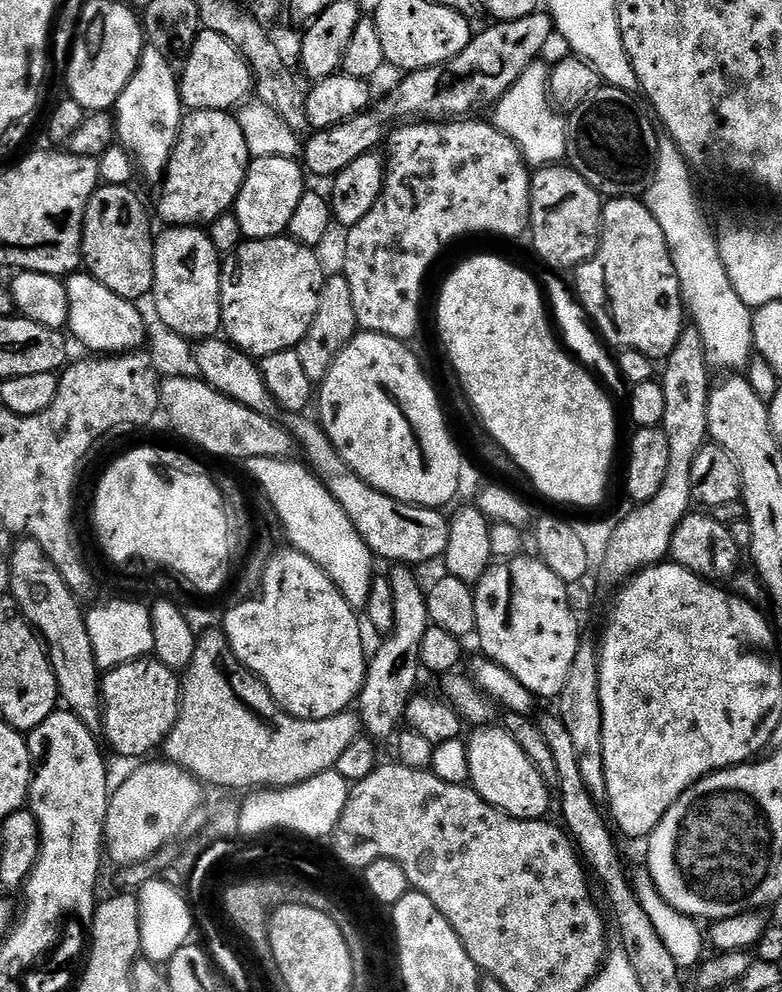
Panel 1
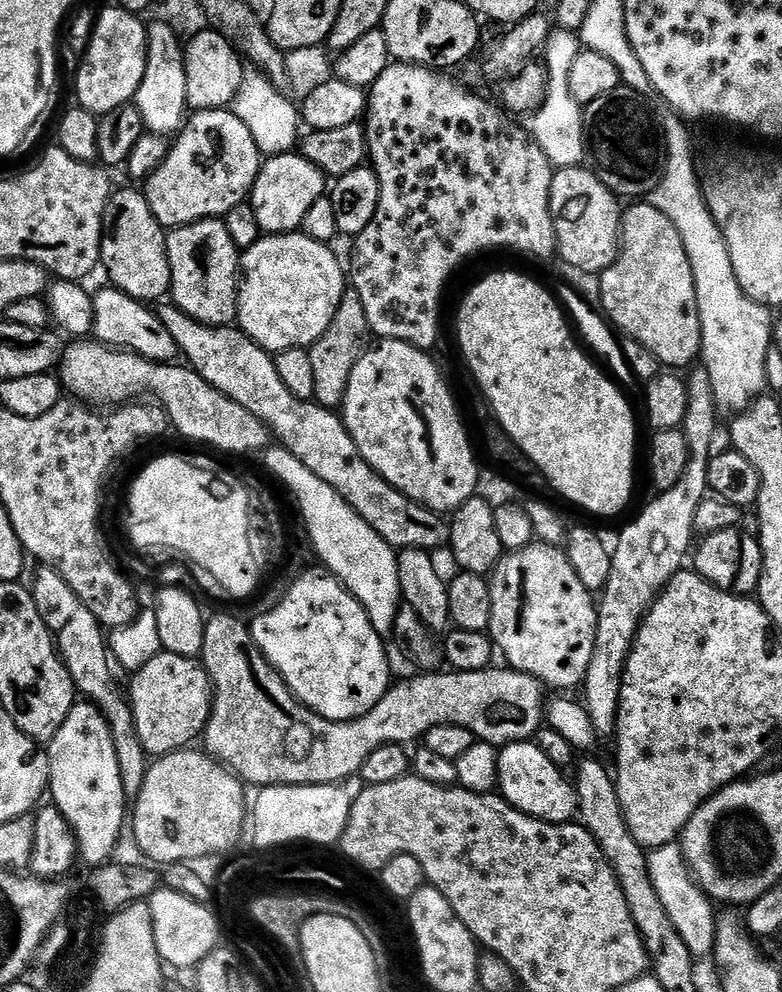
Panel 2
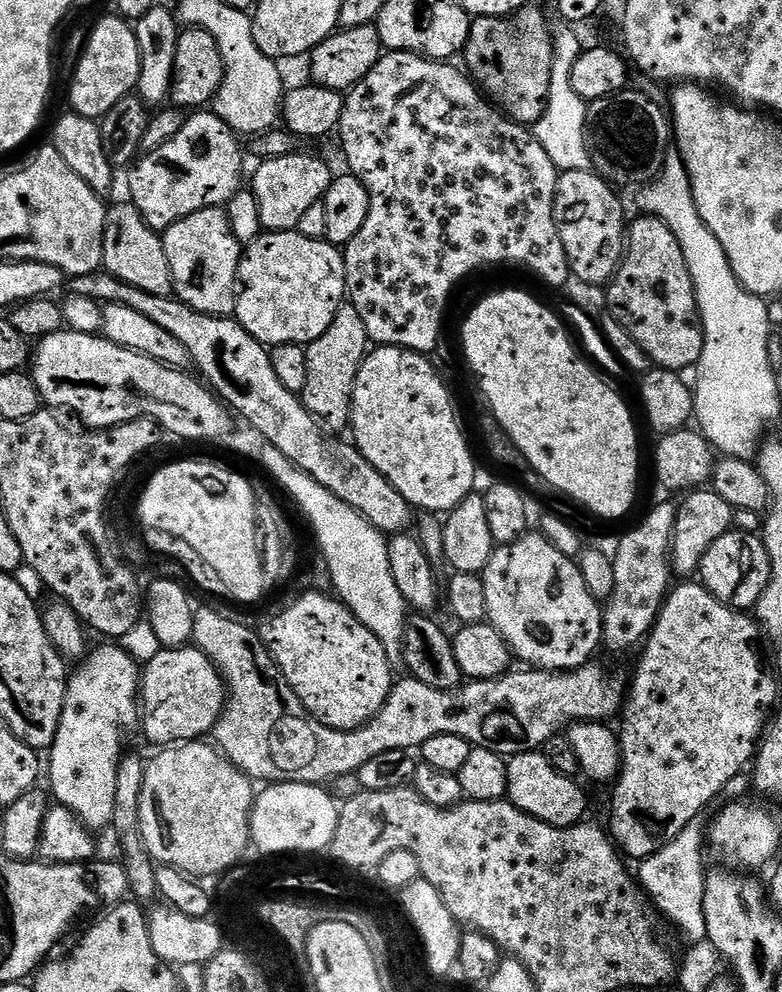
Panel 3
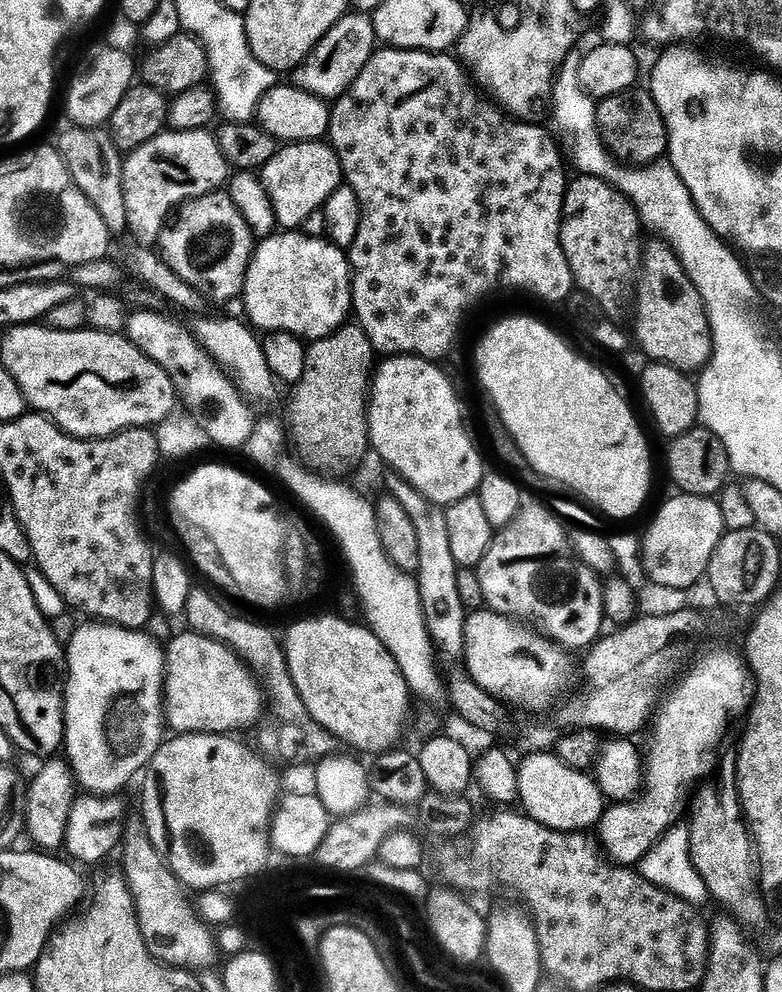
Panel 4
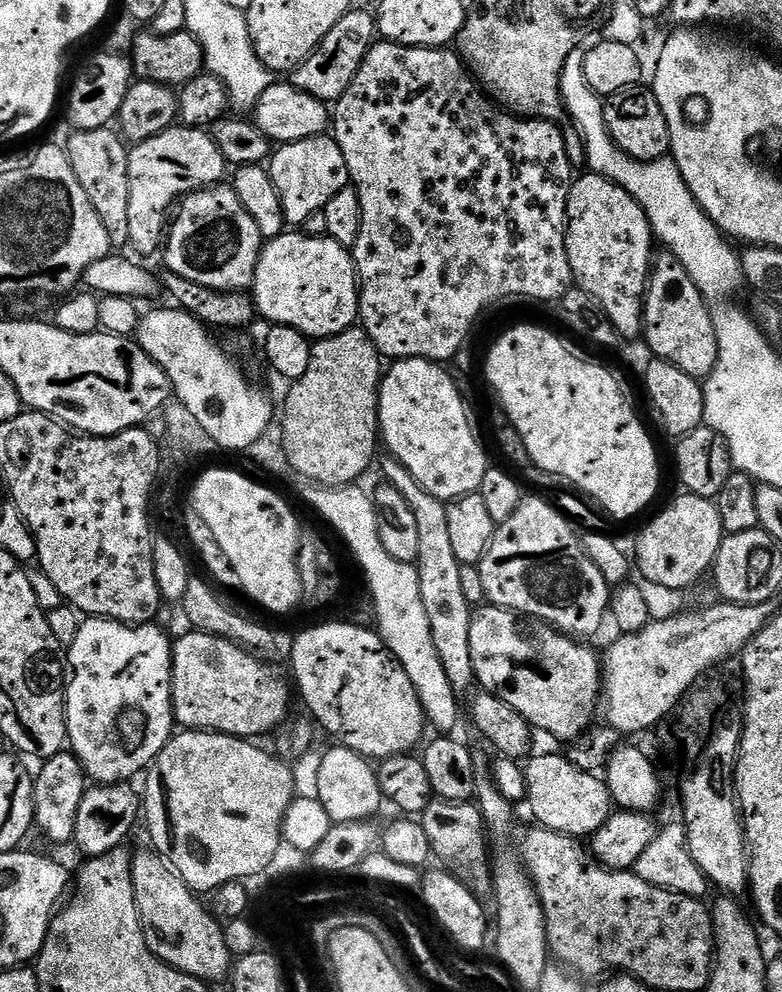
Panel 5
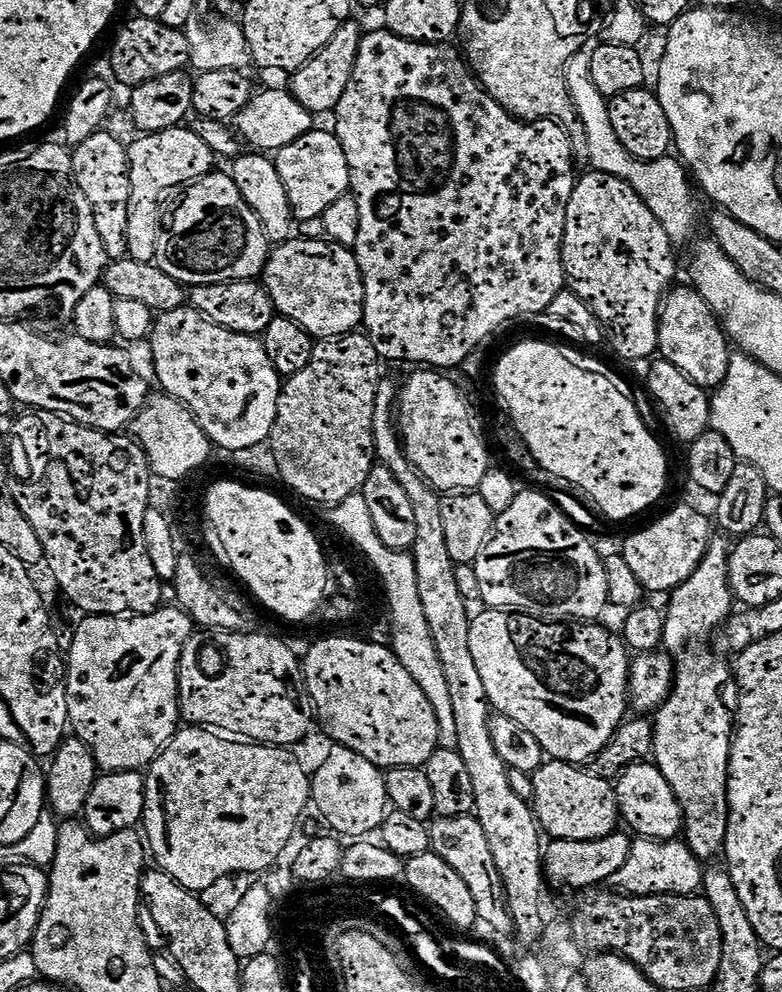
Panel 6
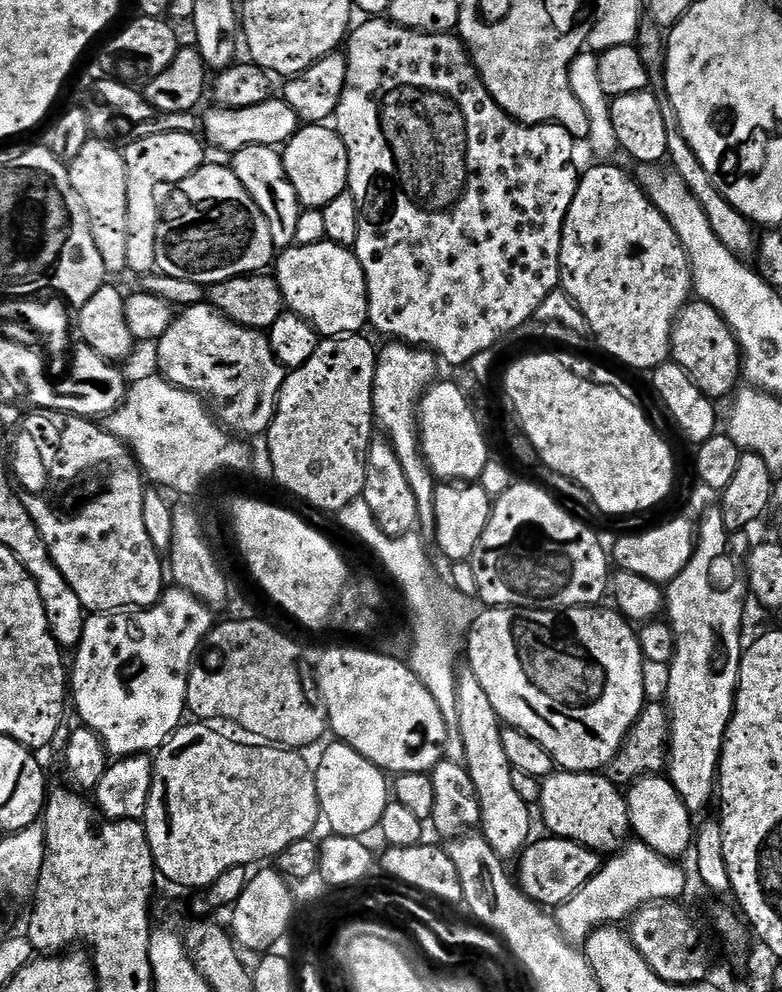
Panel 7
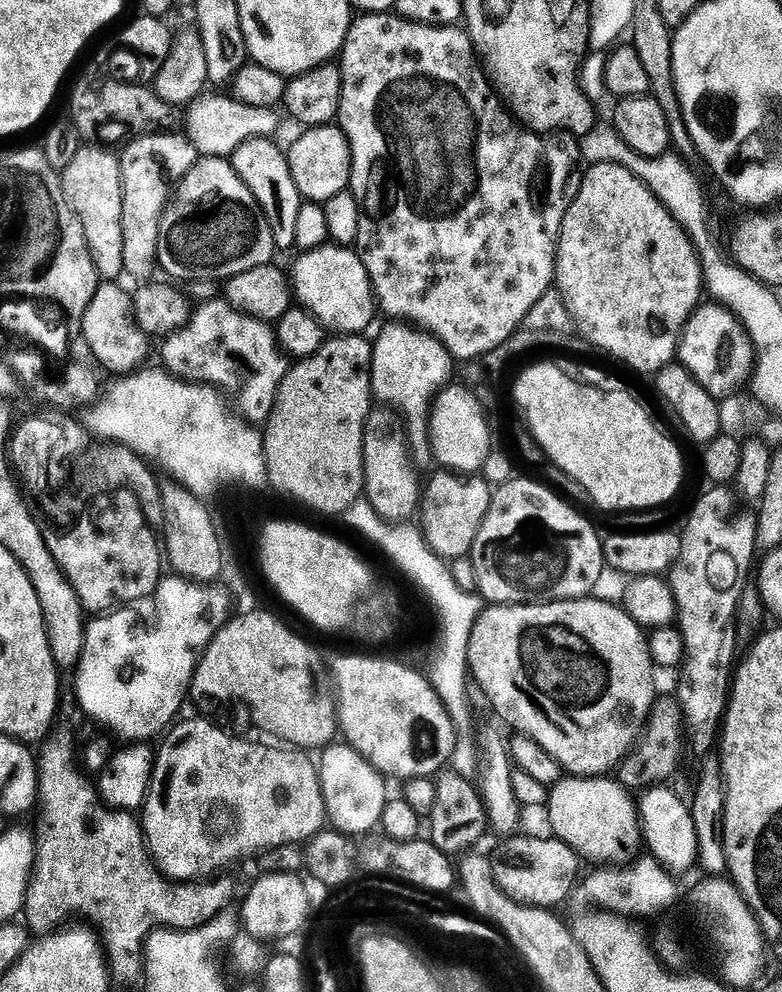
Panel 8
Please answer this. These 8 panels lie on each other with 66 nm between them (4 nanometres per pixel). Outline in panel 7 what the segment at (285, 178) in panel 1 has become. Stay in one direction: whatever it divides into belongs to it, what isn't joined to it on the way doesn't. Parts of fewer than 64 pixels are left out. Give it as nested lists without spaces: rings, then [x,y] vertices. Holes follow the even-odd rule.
[[[309,124],[283,145],[284,169],[294,186],[301,205],[308,210],[323,210],[346,191],[350,174],[350,158],[346,142],[335,127]]]

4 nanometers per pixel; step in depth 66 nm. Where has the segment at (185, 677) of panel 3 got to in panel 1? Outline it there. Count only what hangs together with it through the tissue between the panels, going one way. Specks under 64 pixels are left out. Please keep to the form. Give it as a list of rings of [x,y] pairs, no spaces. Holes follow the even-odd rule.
[[[147,659],[131,660],[102,676],[104,732],[124,756],[144,756],[151,748],[159,749],[182,708],[182,680],[175,676],[177,673],[163,662],[148,663]]]

